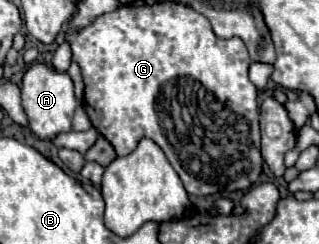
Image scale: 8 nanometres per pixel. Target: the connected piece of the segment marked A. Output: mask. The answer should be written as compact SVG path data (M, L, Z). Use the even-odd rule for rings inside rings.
M35 62L29 72L23 76L23 86L21 86L21 98L23 98L23 108L29 118L29 128L39 140L53 140L61 132L71 130L71 120L75 114L75 108L79 106L79 100L73 92L73 82L69 74L61 74L51 70L49 66Z

